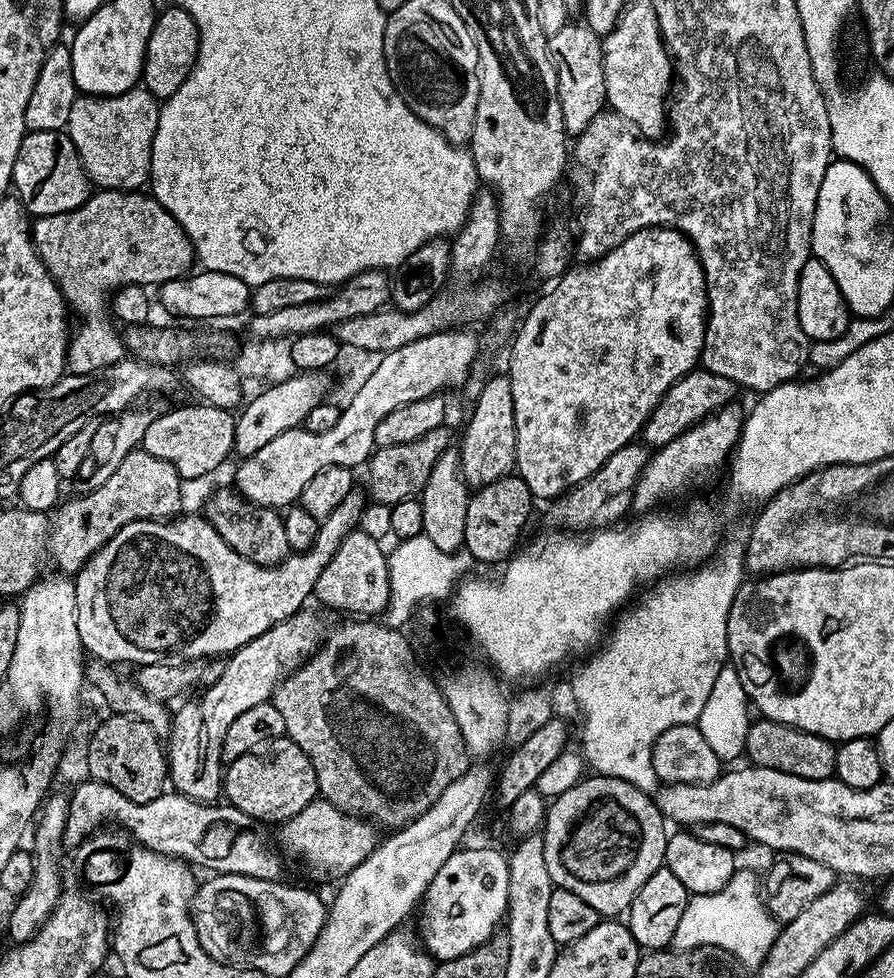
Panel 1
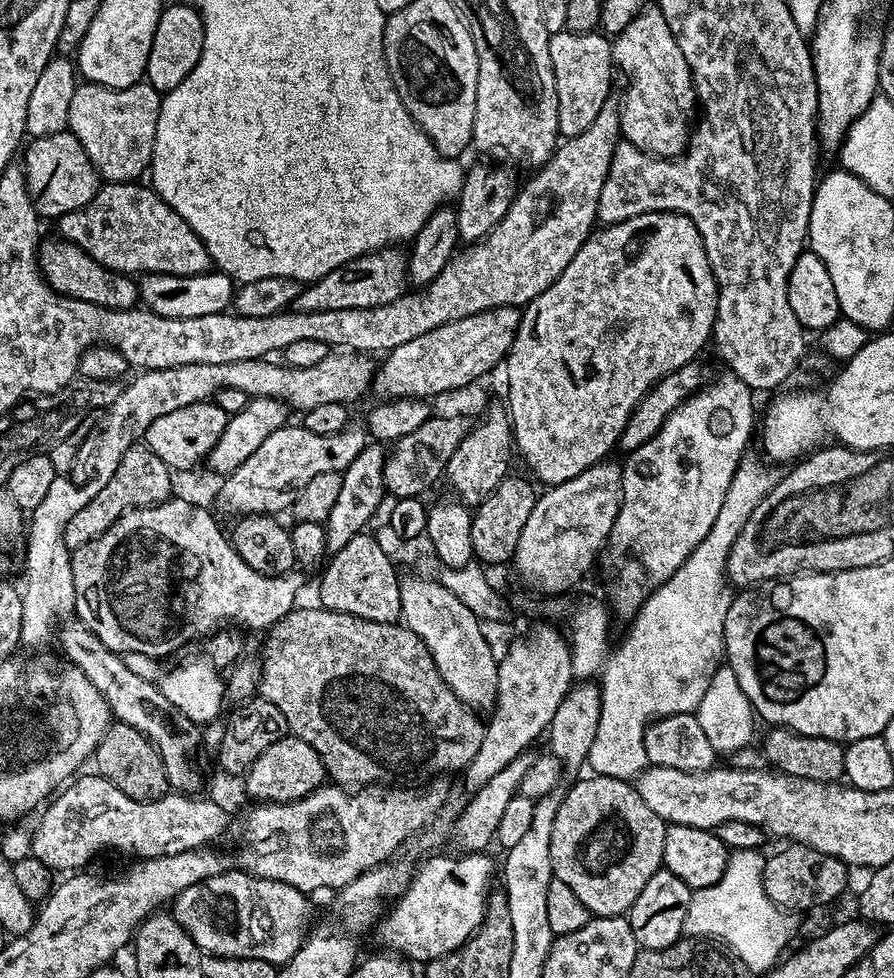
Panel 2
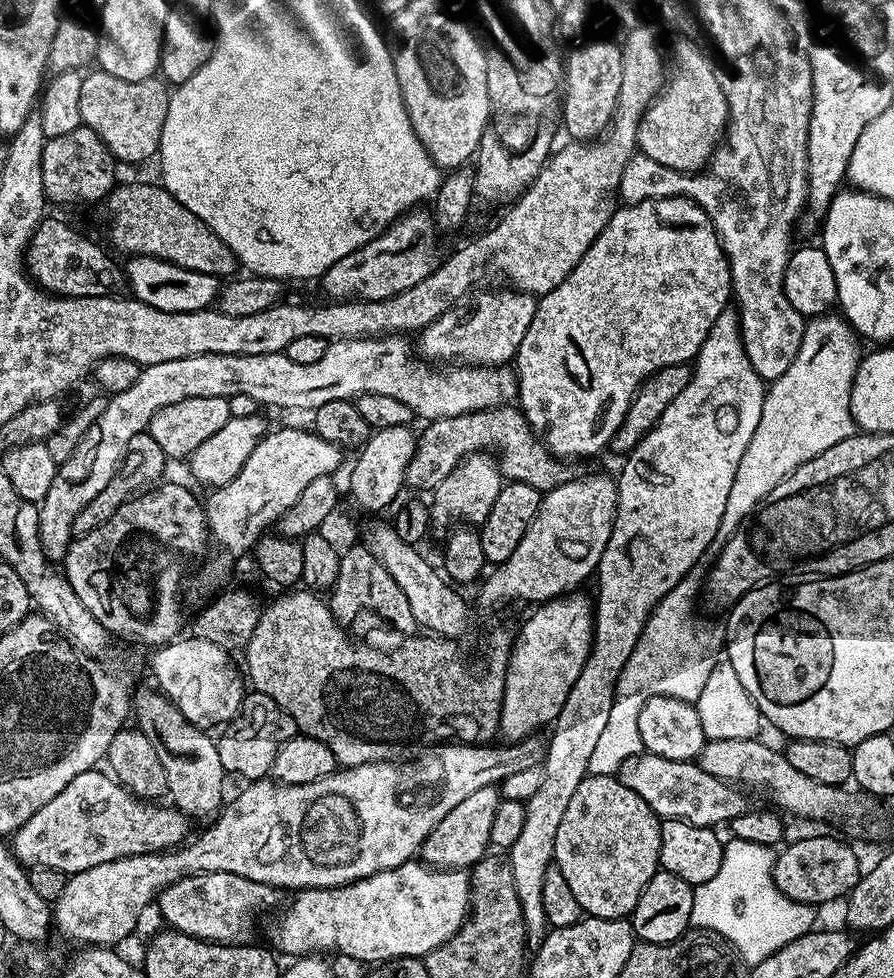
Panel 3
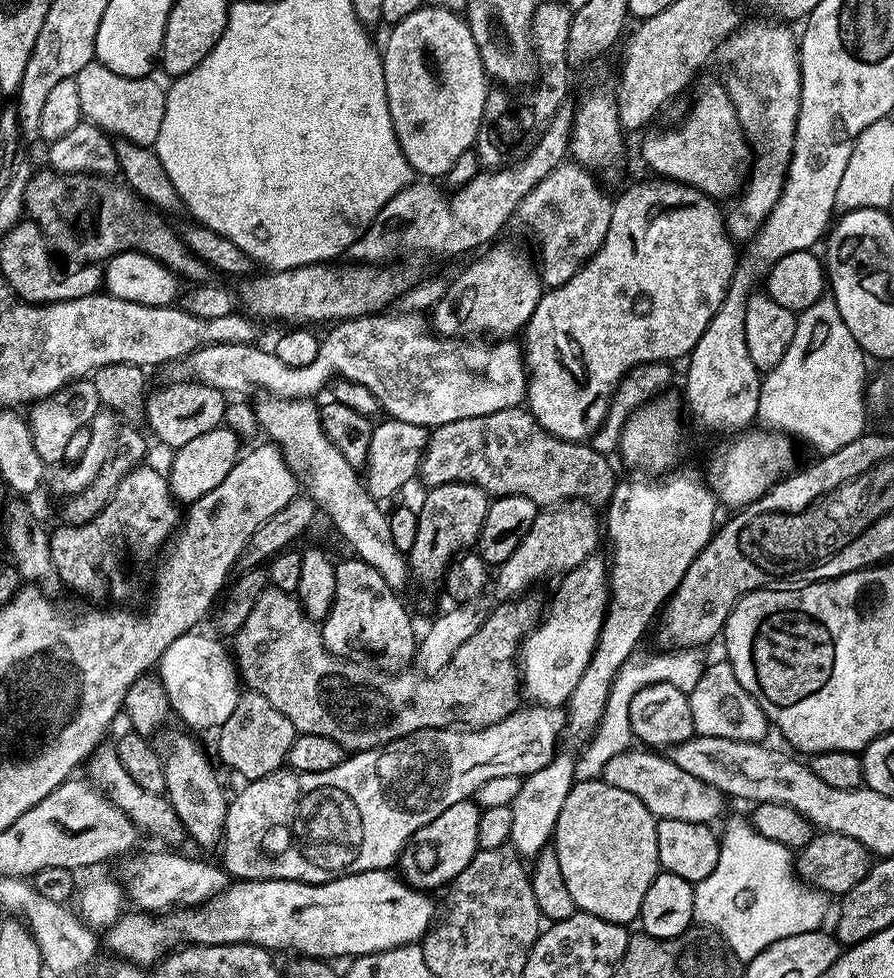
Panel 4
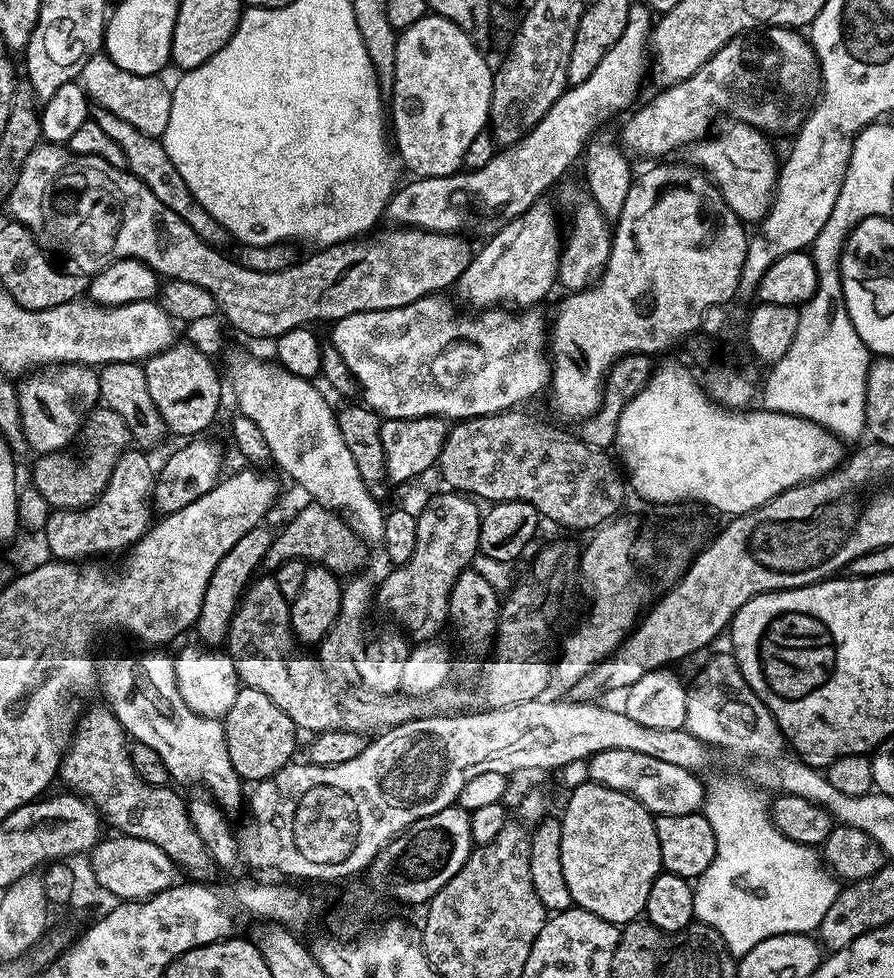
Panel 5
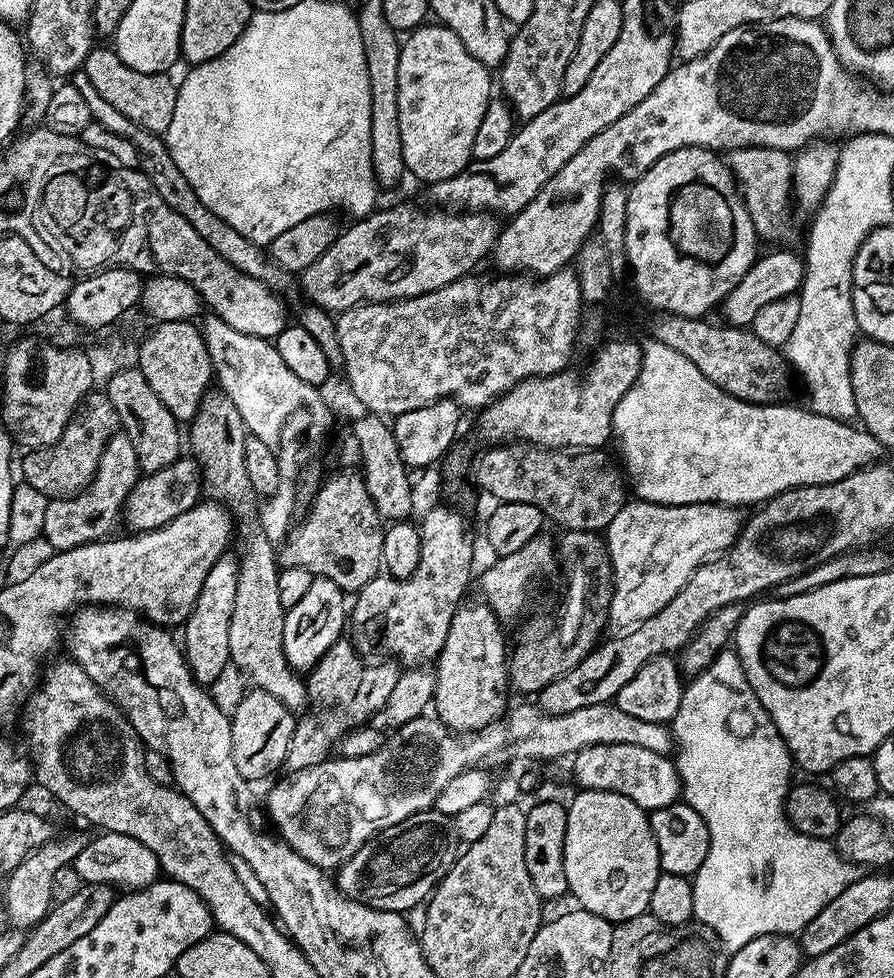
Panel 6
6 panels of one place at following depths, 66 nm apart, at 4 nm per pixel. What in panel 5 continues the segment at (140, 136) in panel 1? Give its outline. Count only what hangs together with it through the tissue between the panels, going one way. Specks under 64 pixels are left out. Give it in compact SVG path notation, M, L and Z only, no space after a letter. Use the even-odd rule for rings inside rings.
M99 59L92 60L87 68L80 71L79 79L84 91L88 93L89 101L95 107L104 108L110 114L114 114L122 122L128 122L130 126L134 126L134 130L140 130L142 134L163 137L166 122L170 122L172 93L169 85L164 85L159 75L130 74L130 70L122 70L115 66L103 68L100 63Z

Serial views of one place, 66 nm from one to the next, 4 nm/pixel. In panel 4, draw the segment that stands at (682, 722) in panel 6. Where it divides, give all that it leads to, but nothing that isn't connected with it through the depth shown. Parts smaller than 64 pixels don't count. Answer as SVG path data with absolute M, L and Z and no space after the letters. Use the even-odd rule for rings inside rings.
M727 662L709 663L702 678L698 678L698 686L694 686L694 690L688 693L688 701L699 735L760 742L765 739L764 735L770 732L767 716L758 706L756 699L742 686L742 682L738 682L731 664ZM747 819L732 820L725 826L724 832L720 836L720 853L718 854L718 866L714 866L714 870L706 877L701 884L695 885L696 893L694 894L694 920L697 925L705 928L713 928L720 934L720 937L730 946L730 950L734 950L734 954L741 962L747 962L755 958L763 948L770 946L774 942L778 942L782 938L790 938L794 934L806 934L807 932L817 931L821 927L820 924L824 920L824 915L828 912L829 897L821 892L818 888L813 888L811 884L805 882L801 877L796 875L794 867L793 849L782 846L778 842L770 842L770 838L762 838L762 834L758 834L758 830Z

